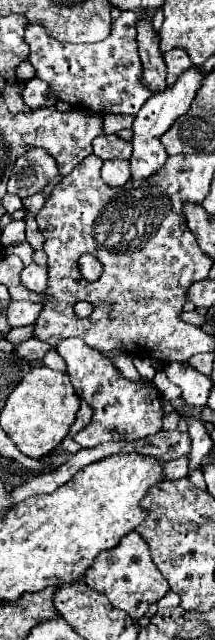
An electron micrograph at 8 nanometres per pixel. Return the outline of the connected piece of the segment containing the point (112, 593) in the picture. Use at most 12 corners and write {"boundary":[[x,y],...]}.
{"boundary":[[136,531],[86,569],[90,589],[140,619],[170,589]]}

